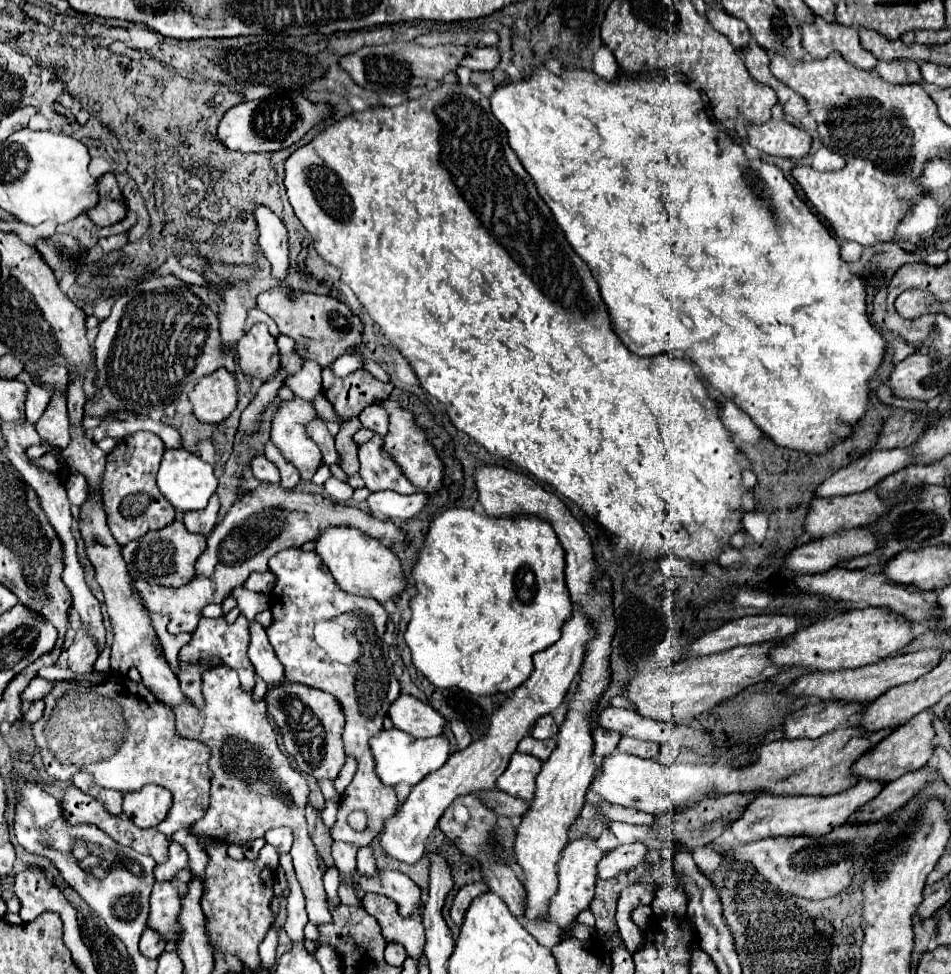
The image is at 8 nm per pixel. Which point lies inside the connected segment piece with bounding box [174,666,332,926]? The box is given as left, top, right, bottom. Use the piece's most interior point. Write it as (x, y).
(254, 788)

